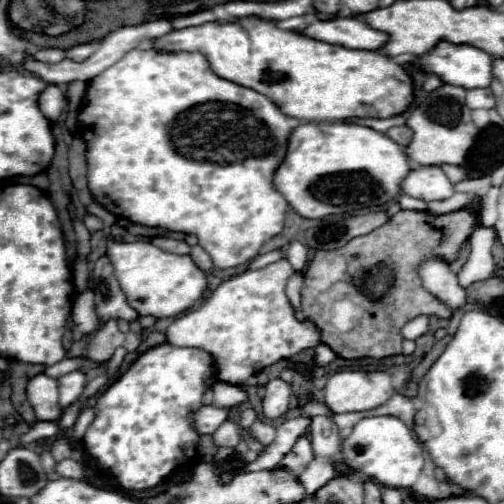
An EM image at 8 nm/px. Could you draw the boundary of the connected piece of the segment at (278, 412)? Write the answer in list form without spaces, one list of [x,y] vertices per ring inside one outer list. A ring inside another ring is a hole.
[[[271,379],[265,387],[265,397],[263,397],[263,417],[275,419],[281,417],[289,409],[291,401],[291,387],[283,379]]]

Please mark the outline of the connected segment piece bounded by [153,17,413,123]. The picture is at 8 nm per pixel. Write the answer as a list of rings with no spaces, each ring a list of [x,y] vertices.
[[[259,19],[213,21],[199,27],[171,31],[153,39],[153,49],[163,53],[199,51],[221,79],[251,87],[267,95],[285,115],[299,121],[345,121],[351,117],[391,117],[413,103],[411,77],[379,51],[359,51],[309,39]]]

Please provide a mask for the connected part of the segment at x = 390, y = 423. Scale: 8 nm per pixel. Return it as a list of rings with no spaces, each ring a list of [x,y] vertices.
[[[369,417],[361,419],[349,437],[343,439],[339,447],[345,465],[365,473],[387,487],[411,489],[423,469],[423,449],[411,435],[411,429],[397,417]]]

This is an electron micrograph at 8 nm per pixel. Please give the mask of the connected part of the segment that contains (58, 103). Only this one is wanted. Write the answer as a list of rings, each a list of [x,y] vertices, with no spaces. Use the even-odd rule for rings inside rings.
[[[47,85],[39,93],[37,103],[39,103],[39,109],[43,111],[43,115],[51,123],[57,123],[59,121],[59,113],[67,107],[67,97],[65,97],[65,91],[59,85]]]

